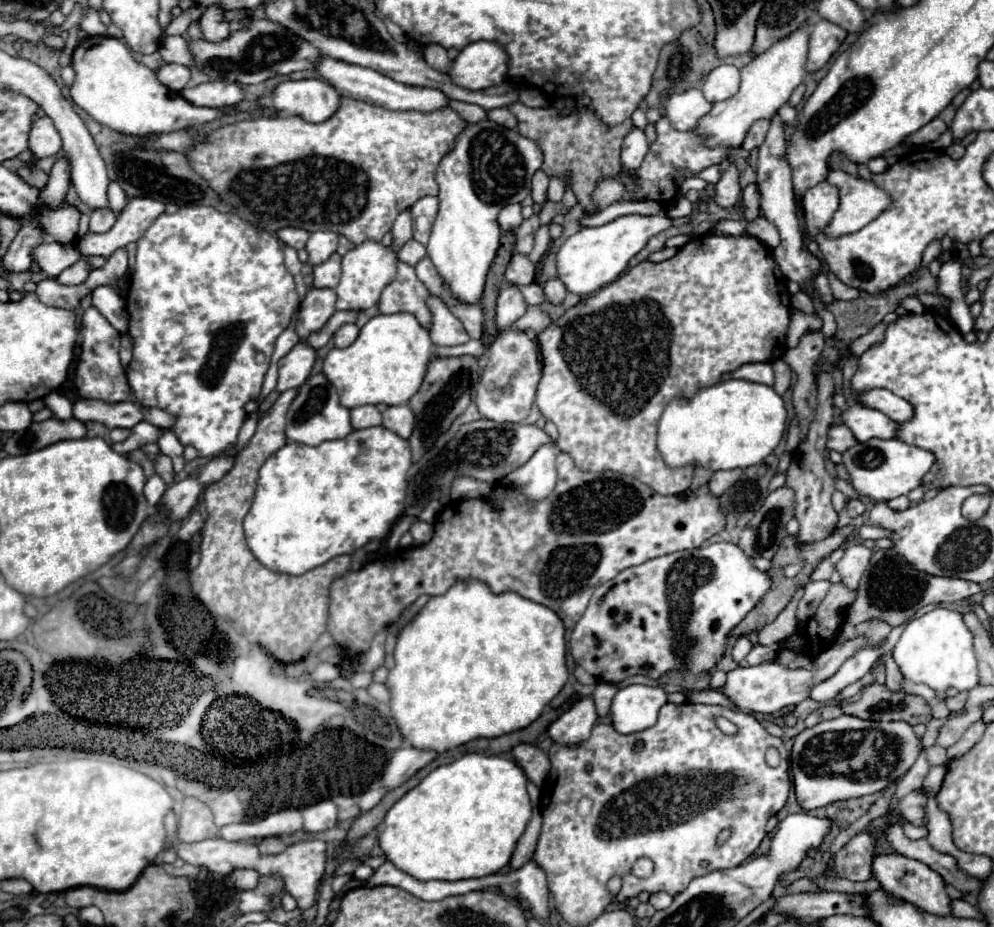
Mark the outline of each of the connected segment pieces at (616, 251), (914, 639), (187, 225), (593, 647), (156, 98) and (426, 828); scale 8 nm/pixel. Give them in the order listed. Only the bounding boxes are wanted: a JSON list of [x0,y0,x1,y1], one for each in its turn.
[[556,214,670,296],[892,608,978,692],[126,206,300,458],[570,542,772,684],[70,38,234,134],[378,754,532,882]]

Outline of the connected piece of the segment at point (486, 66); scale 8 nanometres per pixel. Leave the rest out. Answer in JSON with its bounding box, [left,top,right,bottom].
[446,40,508,90]

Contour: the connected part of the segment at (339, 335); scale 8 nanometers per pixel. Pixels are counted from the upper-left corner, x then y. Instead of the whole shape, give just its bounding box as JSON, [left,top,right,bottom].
[334,324,360,348]

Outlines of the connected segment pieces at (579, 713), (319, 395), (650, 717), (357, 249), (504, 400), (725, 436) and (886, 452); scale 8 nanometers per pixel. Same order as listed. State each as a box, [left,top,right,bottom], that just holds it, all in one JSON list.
[[548,696,598,746],[286,372,352,446],[612,684,666,734],[336,242,398,310],[476,328,542,422],[658,378,784,472],[842,438,936,502]]

